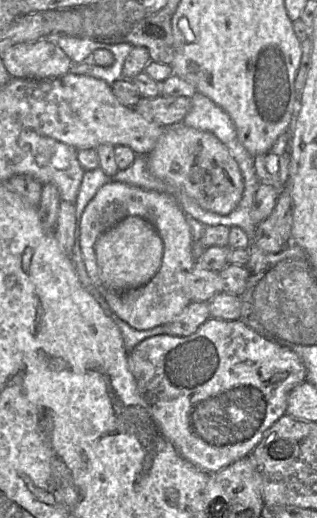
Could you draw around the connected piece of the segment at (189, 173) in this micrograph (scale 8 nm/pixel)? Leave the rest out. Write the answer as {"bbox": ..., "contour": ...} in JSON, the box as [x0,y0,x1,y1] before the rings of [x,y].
{"bbox":[146,123,244,215],"contour":[[[183,123],[165,128],[146,157],[153,176],[184,193],[206,211],[228,215],[241,201],[244,181],[239,166],[227,147],[210,132]]]}

